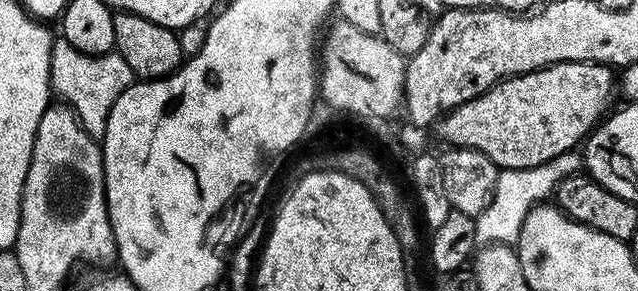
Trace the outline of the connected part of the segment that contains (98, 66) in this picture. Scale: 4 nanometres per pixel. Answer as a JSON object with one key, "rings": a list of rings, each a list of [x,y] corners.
{"rings":[[[55,38],[50,45],[50,89],[61,102],[70,106],[76,113],[78,122],[93,139],[102,140],[108,125],[108,113],[116,105],[116,97],[124,93],[136,82],[128,61],[117,53],[109,55],[89,55],[80,53],[69,41]]]}

